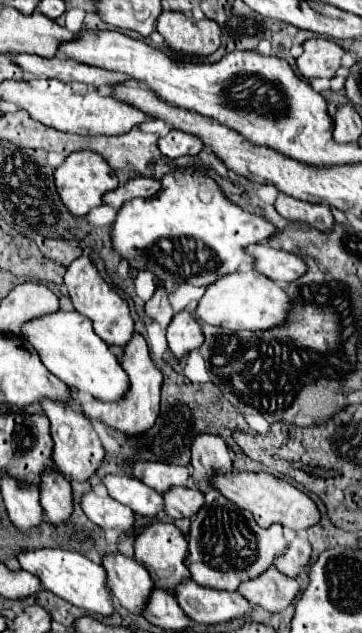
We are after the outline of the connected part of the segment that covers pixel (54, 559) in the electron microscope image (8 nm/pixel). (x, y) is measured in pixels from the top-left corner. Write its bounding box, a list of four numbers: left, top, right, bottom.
[17,549,115,615]

